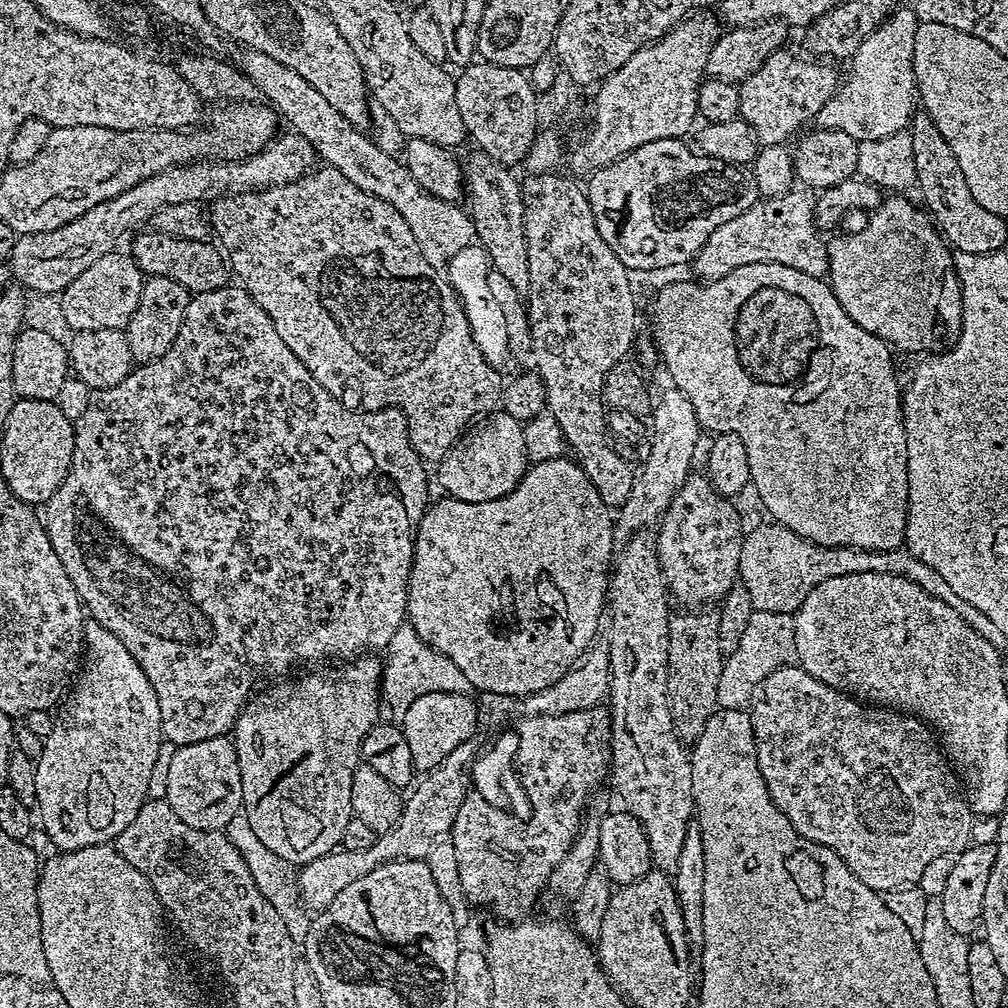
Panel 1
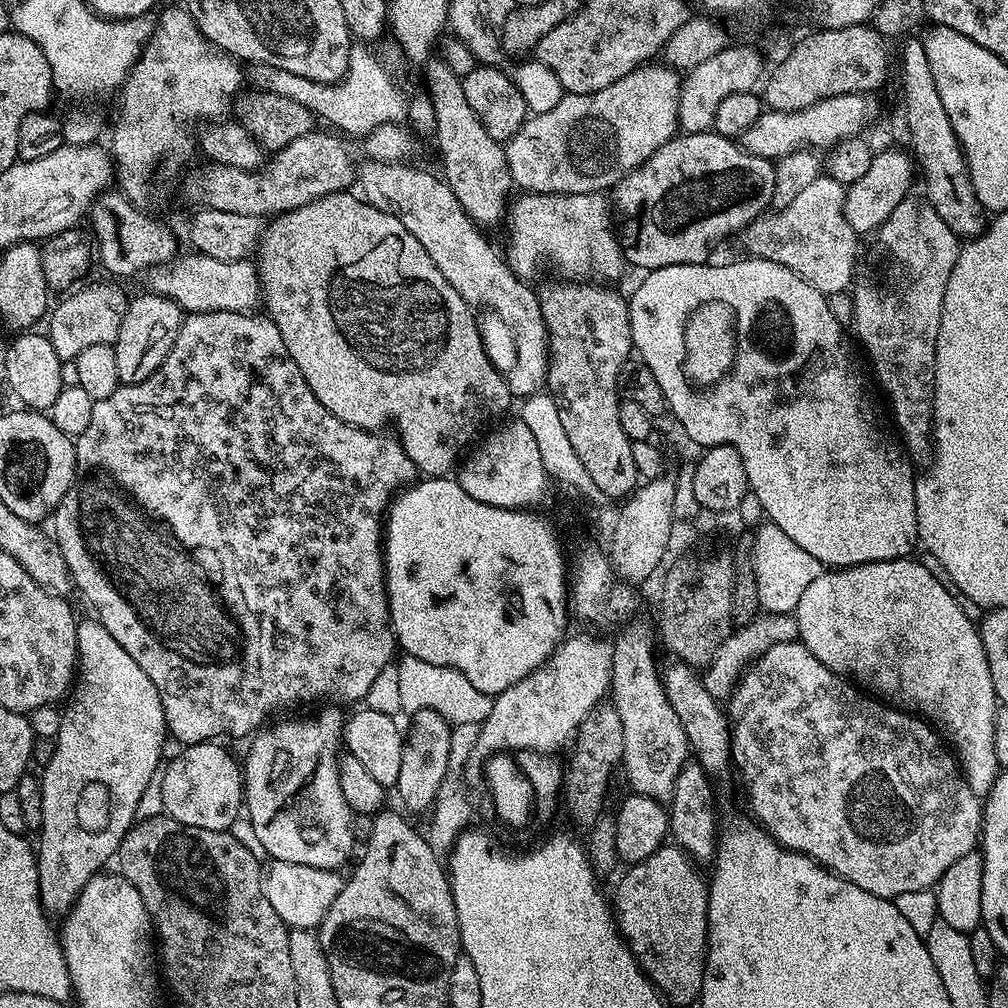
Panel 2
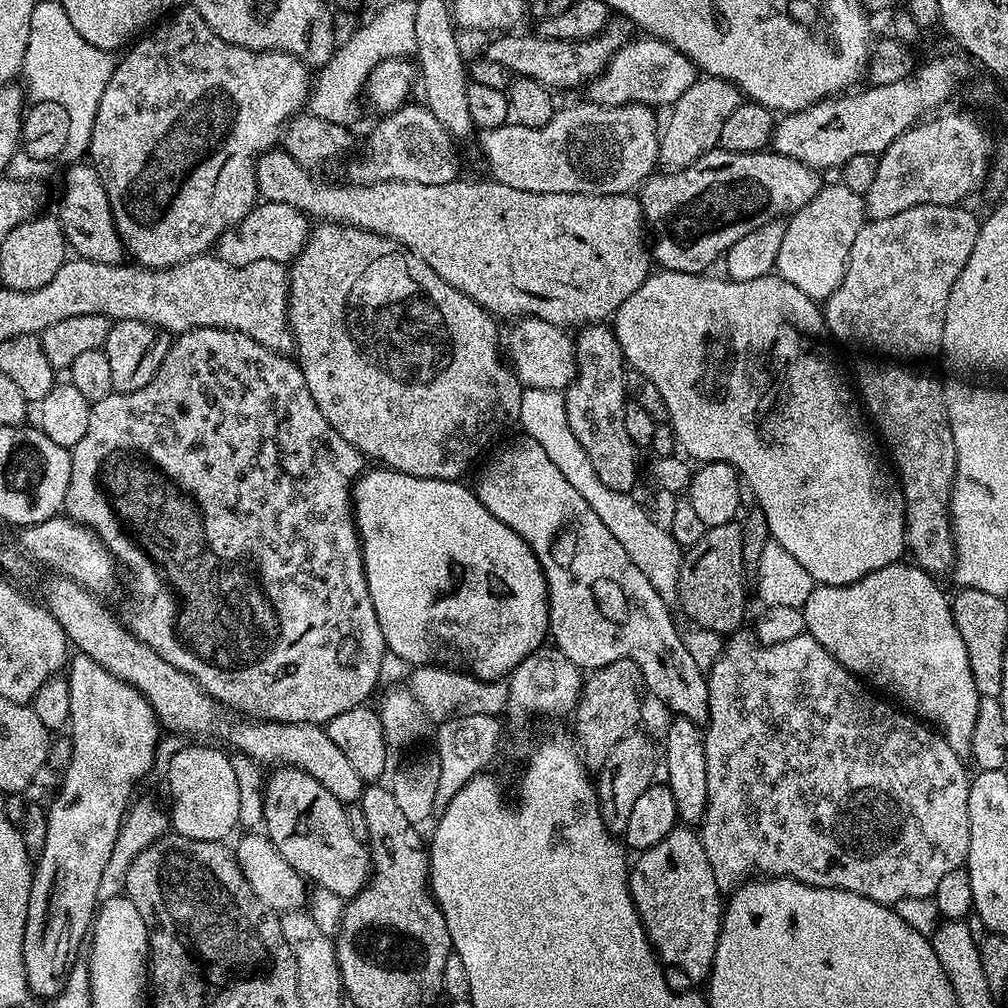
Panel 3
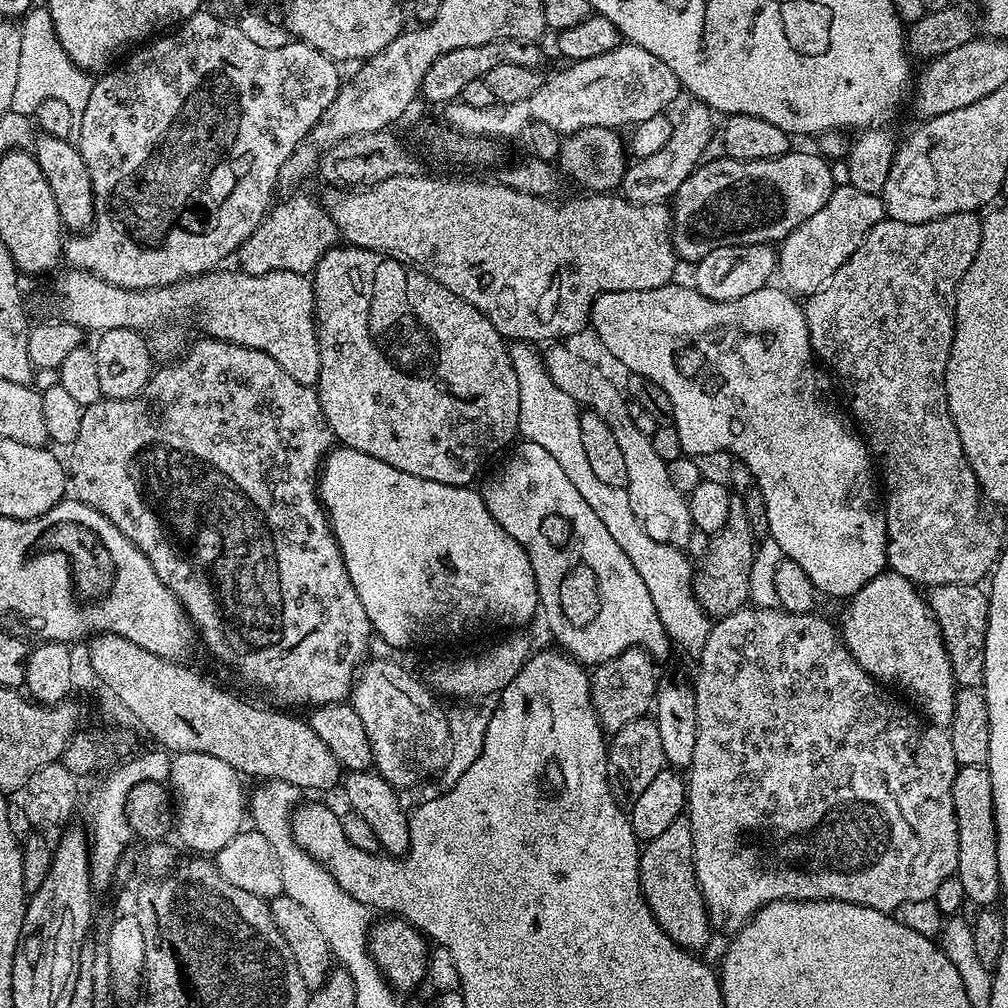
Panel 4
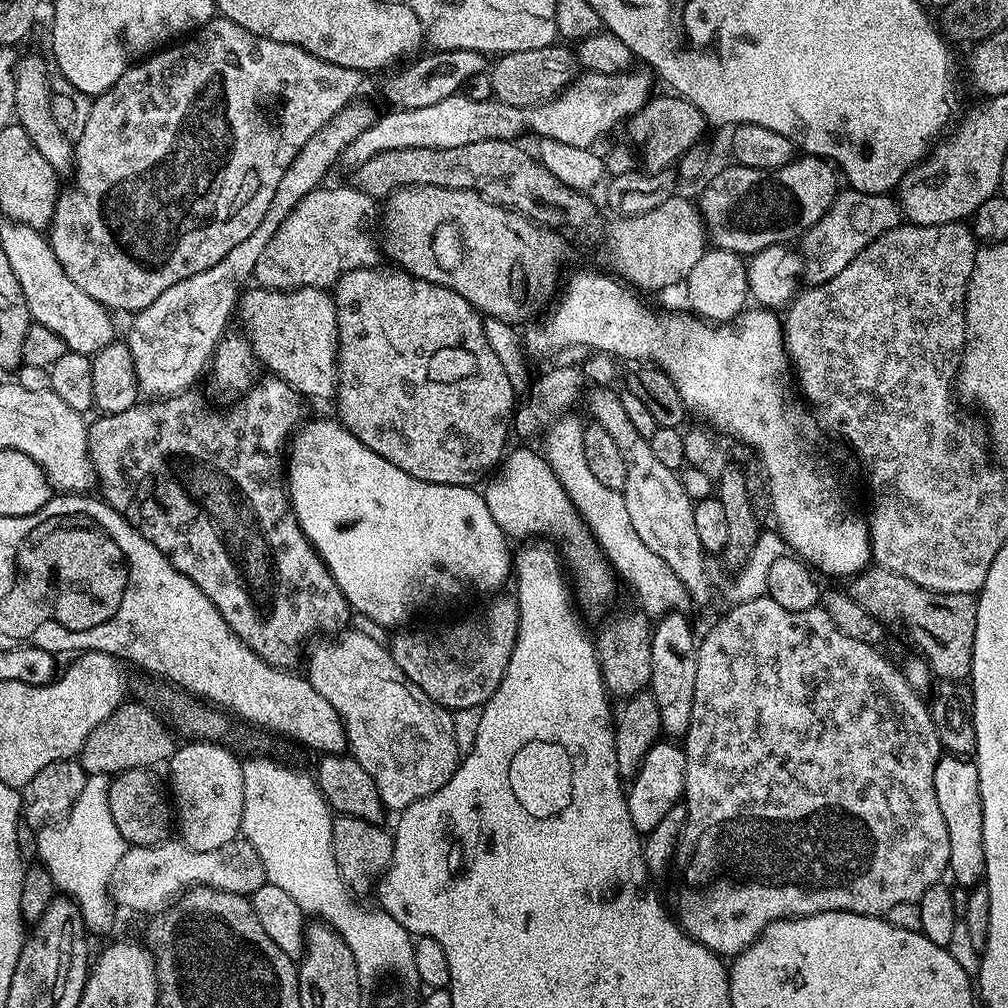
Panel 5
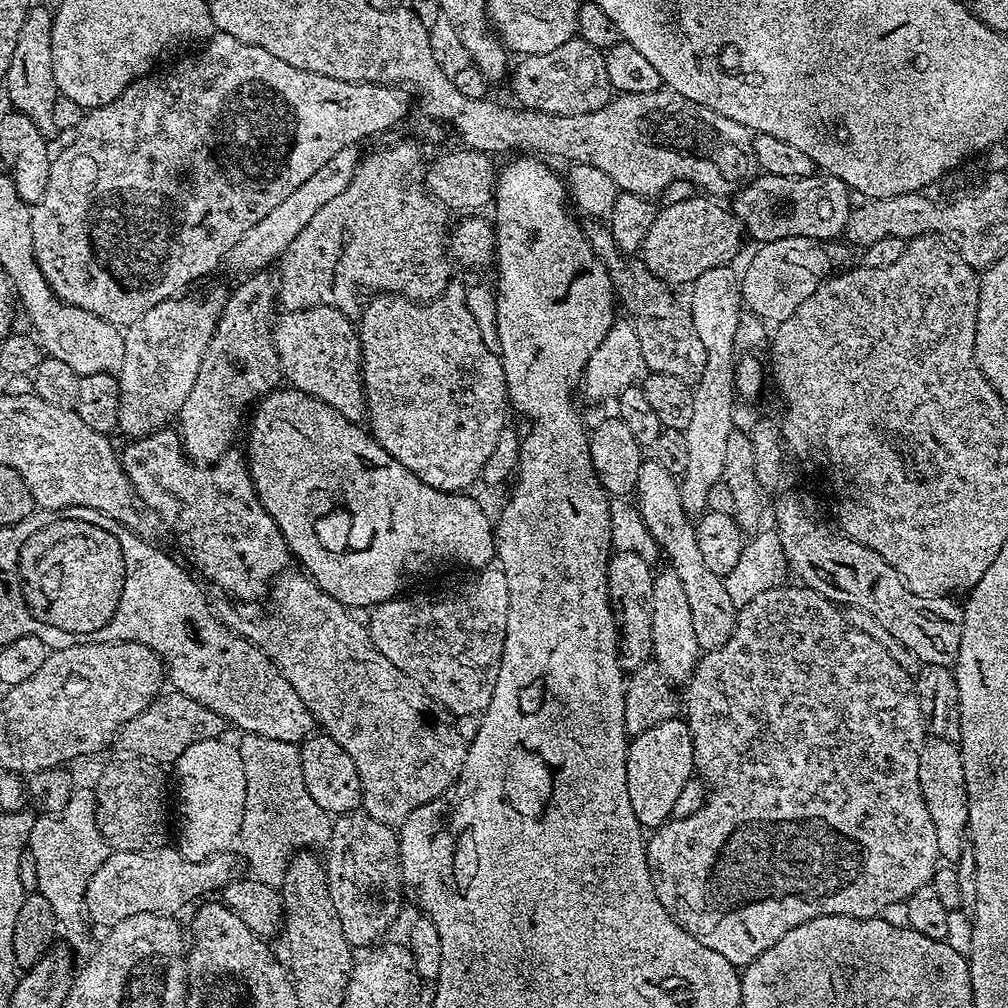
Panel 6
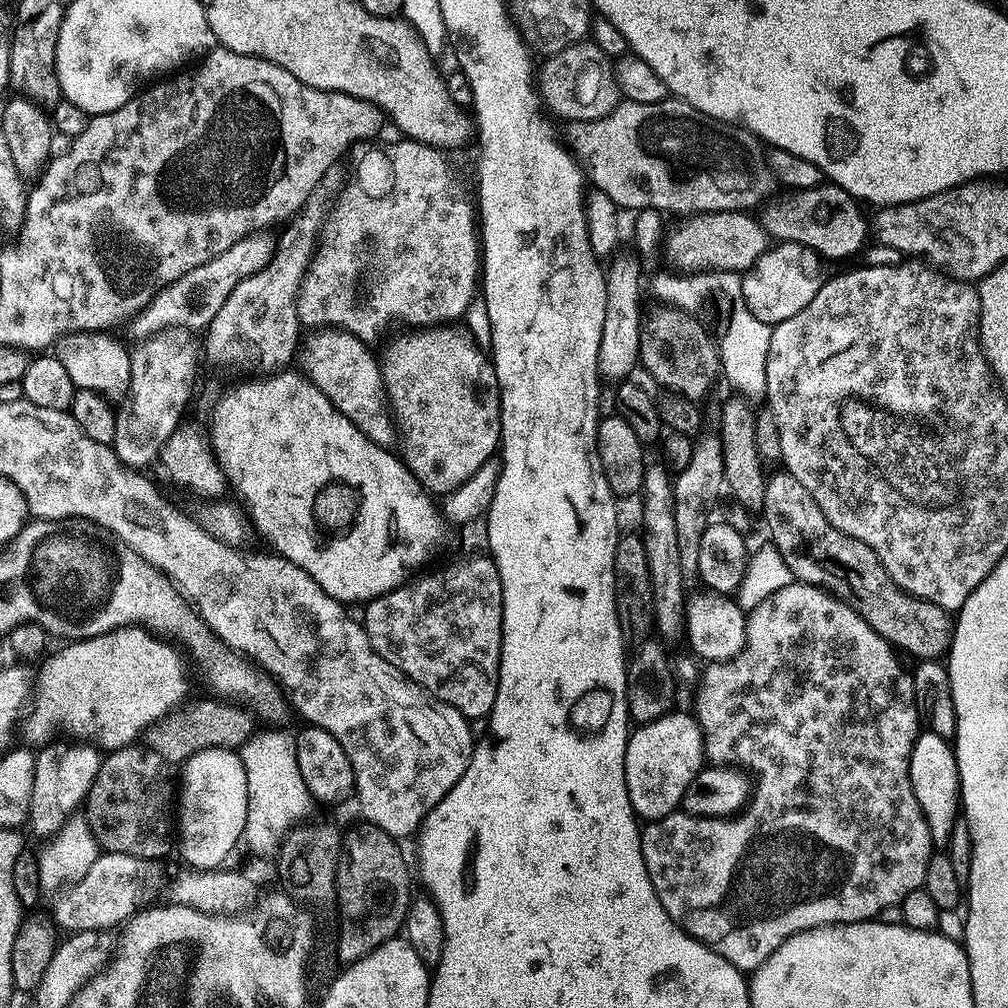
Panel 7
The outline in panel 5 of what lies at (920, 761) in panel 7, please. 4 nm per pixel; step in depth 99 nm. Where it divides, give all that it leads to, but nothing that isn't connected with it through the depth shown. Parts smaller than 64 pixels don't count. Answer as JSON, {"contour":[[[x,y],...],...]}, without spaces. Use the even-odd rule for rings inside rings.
{"contour":[[[955,754],[941,755],[934,770],[934,794],[938,794],[938,807],[942,810],[942,818],[946,820],[946,834],[950,836],[948,872],[959,887],[971,889],[984,879],[982,798],[975,763]]]}

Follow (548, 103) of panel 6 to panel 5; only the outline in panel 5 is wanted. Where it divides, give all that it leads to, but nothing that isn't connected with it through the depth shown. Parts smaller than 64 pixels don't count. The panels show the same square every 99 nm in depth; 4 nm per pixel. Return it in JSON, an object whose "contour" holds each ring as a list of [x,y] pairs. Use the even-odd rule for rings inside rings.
{"contour":[[[553,46],[542,50],[522,50],[521,52],[506,52],[499,57],[496,65],[491,65],[492,95],[495,99],[506,103],[508,106],[518,108],[538,107],[548,103],[559,95],[568,85],[572,85],[578,79],[578,63],[575,51],[568,46]]]}

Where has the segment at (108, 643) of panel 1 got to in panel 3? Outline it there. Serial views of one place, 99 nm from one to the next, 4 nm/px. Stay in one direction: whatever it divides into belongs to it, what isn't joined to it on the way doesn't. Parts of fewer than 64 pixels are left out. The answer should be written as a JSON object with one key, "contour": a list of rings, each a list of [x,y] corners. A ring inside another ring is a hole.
{"contour":[[[83,654],[73,655],[66,668],[66,679],[70,690],[69,714],[71,716],[70,735],[73,742],[73,754],[70,757],[69,765],[62,771],[62,775],[59,777],[59,787],[51,797],[50,803],[46,808],[49,824],[46,833],[46,844],[43,846],[40,856],[35,857],[34,860],[32,885],[30,886],[30,902],[26,910],[26,934],[22,942],[22,958],[24,959],[26,978],[28,979],[28,991],[33,997],[49,996],[49,998],[55,998],[59,996],[60,989],[64,987],[64,981],[70,972],[68,967],[72,964],[72,955],[75,954],[76,947],[80,943],[82,943],[81,945],[85,943],[86,937],[89,935],[92,927],[92,921],[98,907],[98,884],[102,879],[102,874],[105,873],[106,862],[109,861],[110,854],[113,853],[115,839],[118,838],[119,828],[123,824],[124,815],[128,812],[130,803],[133,801],[134,795],[132,796],[132,791],[135,790],[136,783],[144,775],[149,775],[153,771],[156,745],[162,737],[162,727],[156,718],[155,710],[151,708],[151,704],[146,697],[135,686],[128,684],[126,681],[119,680],[114,674],[110,674],[110,670],[106,670],[98,662],[94,662],[94,658]]]}

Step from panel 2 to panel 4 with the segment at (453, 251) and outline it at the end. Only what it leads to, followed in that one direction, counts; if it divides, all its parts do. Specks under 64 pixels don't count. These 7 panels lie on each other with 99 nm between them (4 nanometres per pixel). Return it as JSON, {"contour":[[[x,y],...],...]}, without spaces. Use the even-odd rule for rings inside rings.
{"contour":[[[564,342],[553,343],[549,348],[552,349],[543,353],[544,365],[550,378],[554,378],[554,386],[558,386],[558,390],[565,394],[570,394],[570,398],[574,398],[577,404],[598,414],[610,426],[614,438],[617,439],[618,446],[622,449],[622,459],[626,462],[630,510],[634,510],[634,518],[638,518],[642,530],[646,530],[646,534],[650,534],[654,542],[684,546],[694,536],[688,496],[674,488],[668,473],[668,462],[658,458],[651,445],[651,436],[642,434],[642,430],[634,426],[634,418],[630,418],[628,409],[629,401],[622,394],[618,394],[613,383],[597,367],[578,358]]]}

